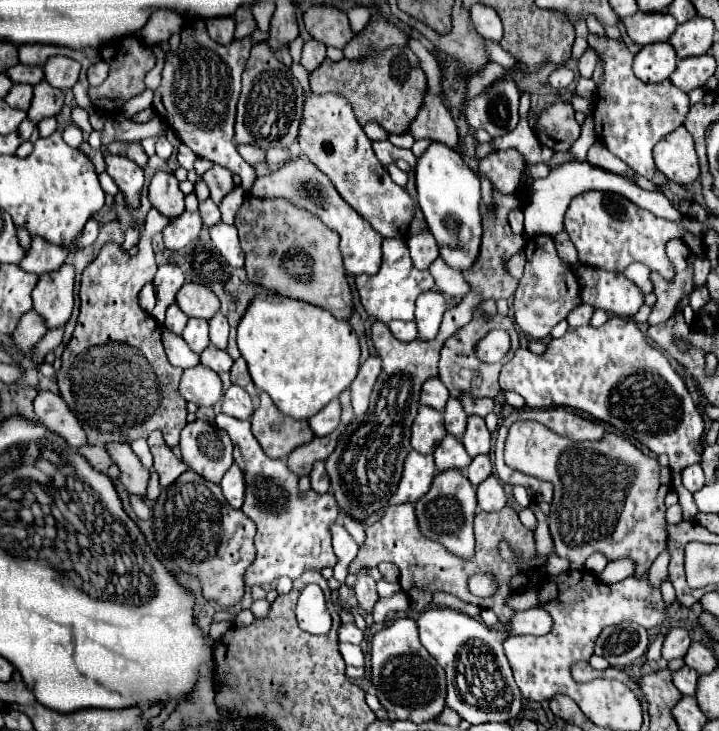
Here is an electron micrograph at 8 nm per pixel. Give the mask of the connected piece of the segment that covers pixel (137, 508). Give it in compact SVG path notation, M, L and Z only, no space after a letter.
M129 493L129 499L131 507L133 508L135 514L139 519L150 520L152 517L151 507L146 505L140 498L136 495Z

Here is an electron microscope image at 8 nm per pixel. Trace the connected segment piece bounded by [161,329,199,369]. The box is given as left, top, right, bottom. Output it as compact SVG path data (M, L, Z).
M163 329L161 341L163 341L165 353L167 353L171 365L181 367L181 369L189 369L189 367L199 365L199 355L193 353L193 351L185 345L185 339L183 339L183 337L179 337L179 335L169 333L167 329Z

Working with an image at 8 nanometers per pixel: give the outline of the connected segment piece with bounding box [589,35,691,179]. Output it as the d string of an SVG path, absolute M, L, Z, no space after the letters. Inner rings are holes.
M589 35L589 45L603 53L605 61L605 81L597 89L595 105L593 105L593 119L595 131L599 141L621 161L633 167L639 175L651 179L655 173L653 163L653 145L657 145L663 135L675 131L683 125L685 115L689 111L689 97L671 81L663 81L657 85L649 85L639 81L633 75L633 55L625 47L625 43L613 39L599 39Z

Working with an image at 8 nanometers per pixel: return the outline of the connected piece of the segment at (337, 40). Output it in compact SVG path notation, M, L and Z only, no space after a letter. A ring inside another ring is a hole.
M327 5L309 7L307 13L303 15L303 21L309 35L327 47L343 49L355 35L347 15L335 7Z

